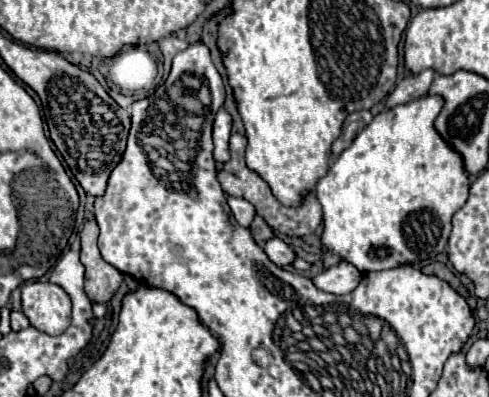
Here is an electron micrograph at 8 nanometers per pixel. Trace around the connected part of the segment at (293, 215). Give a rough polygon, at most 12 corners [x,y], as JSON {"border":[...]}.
{"border":[[232,134],[216,176],[224,194],[248,200],[274,232],[312,234],[322,222],[314,192],[282,206],[246,166],[246,136]]}

